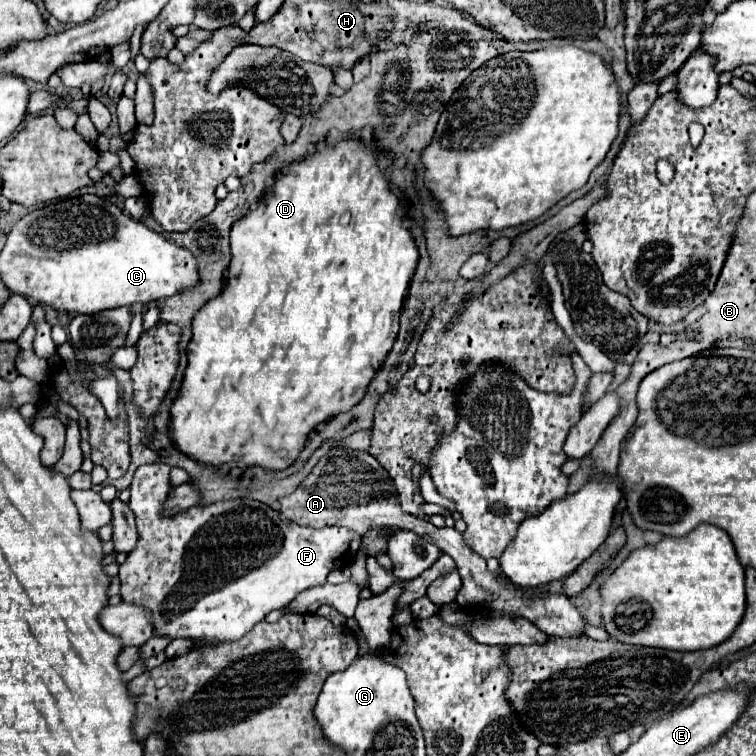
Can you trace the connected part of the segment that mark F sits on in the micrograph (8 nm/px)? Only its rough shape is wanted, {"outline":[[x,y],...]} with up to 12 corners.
{"outline":[[129,486],[123,602],[155,634],[239,640],[349,566],[361,536],[251,498],[163,516]]}

